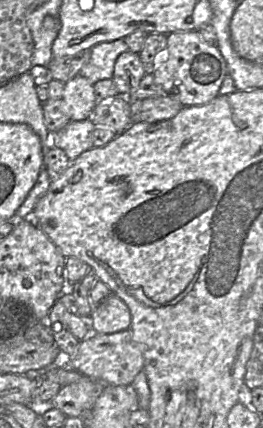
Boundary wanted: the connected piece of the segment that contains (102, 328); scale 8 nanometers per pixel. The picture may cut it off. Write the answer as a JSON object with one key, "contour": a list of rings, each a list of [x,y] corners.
{"contour":[[[111,294],[94,307],[91,328],[96,334],[112,334],[130,329],[131,314],[127,305]]]}

